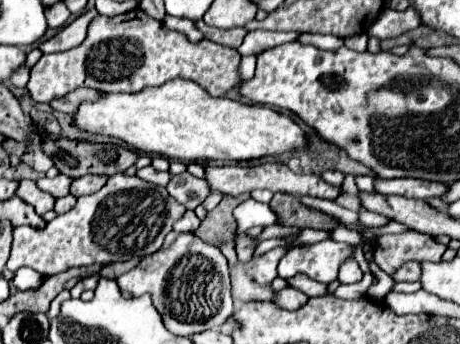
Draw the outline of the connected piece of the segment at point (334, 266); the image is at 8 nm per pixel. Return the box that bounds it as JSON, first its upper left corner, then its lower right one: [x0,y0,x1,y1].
[277,239,353,283]

